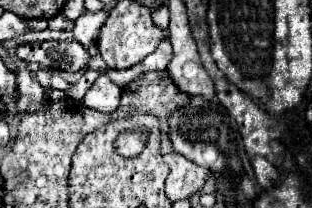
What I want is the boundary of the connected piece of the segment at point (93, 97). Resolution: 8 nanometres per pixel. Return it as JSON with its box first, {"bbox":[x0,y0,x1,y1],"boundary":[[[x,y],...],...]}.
{"bbox":[83,74,121,114],"boundary":[[[101,74],[95,80],[95,84],[87,90],[83,104],[97,112],[109,114],[119,106],[119,100],[121,100],[121,88],[117,84],[113,84],[107,74]]]}

